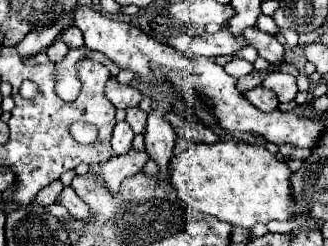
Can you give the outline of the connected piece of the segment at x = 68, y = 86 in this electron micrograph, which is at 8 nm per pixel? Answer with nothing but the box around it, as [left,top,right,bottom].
[56,47,86,101]

